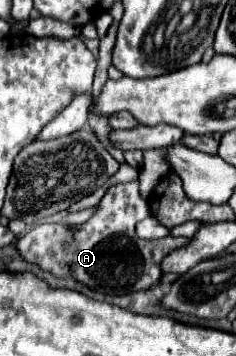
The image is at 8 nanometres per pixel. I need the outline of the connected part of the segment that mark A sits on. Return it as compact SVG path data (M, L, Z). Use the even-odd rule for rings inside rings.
M120 183L108 189L100 201L100 209L80 225L78 231L56 231L56 225L38 225L30 233L16 239L16 251L28 263L36 263L40 269L50 271L54 277L72 277L86 287L106 295L126 295L150 289L162 277L160 263L172 251L188 243L186 237L162 237L154 241L140 241L134 227L138 221L150 215L148 203L140 197L140 183Z

